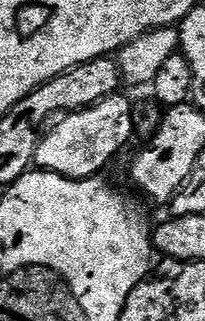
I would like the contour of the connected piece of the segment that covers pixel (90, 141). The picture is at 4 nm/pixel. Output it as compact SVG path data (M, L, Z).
M118 92L100 98L95 104L84 106L82 110L58 117L56 119L58 122L54 121L42 133L33 157L33 166L47 174L58 174L64 178L78 180L100 175L101 169L128 144L129 137L134 137L135 134L133 124L135 106L123 95L124 93Z

